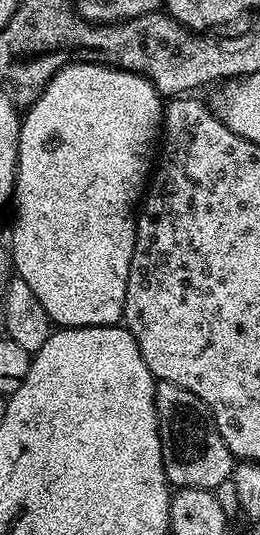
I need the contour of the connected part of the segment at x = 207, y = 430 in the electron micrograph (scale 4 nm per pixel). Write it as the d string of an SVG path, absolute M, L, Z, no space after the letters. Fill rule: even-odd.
M177 383L156 384L156 412L160 422L160 440L162 441L162 465L168 478L169 484L173 488L189 487L190 489L206 489L212 491L220 486L222 482L231 480L234 457L222 441L222 437L216 428L216 422L212 420L212 414L208 412L208 407L194 393L182 389Z

